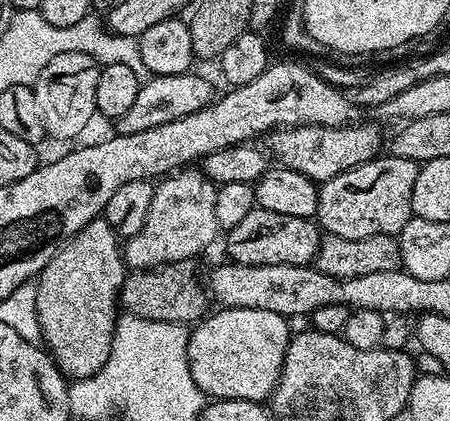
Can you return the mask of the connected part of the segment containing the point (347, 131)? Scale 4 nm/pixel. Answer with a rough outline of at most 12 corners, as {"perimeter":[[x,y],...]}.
{"perimeter":[[366,122],[283,126],[268,150],[321,184],[383,153]]}

